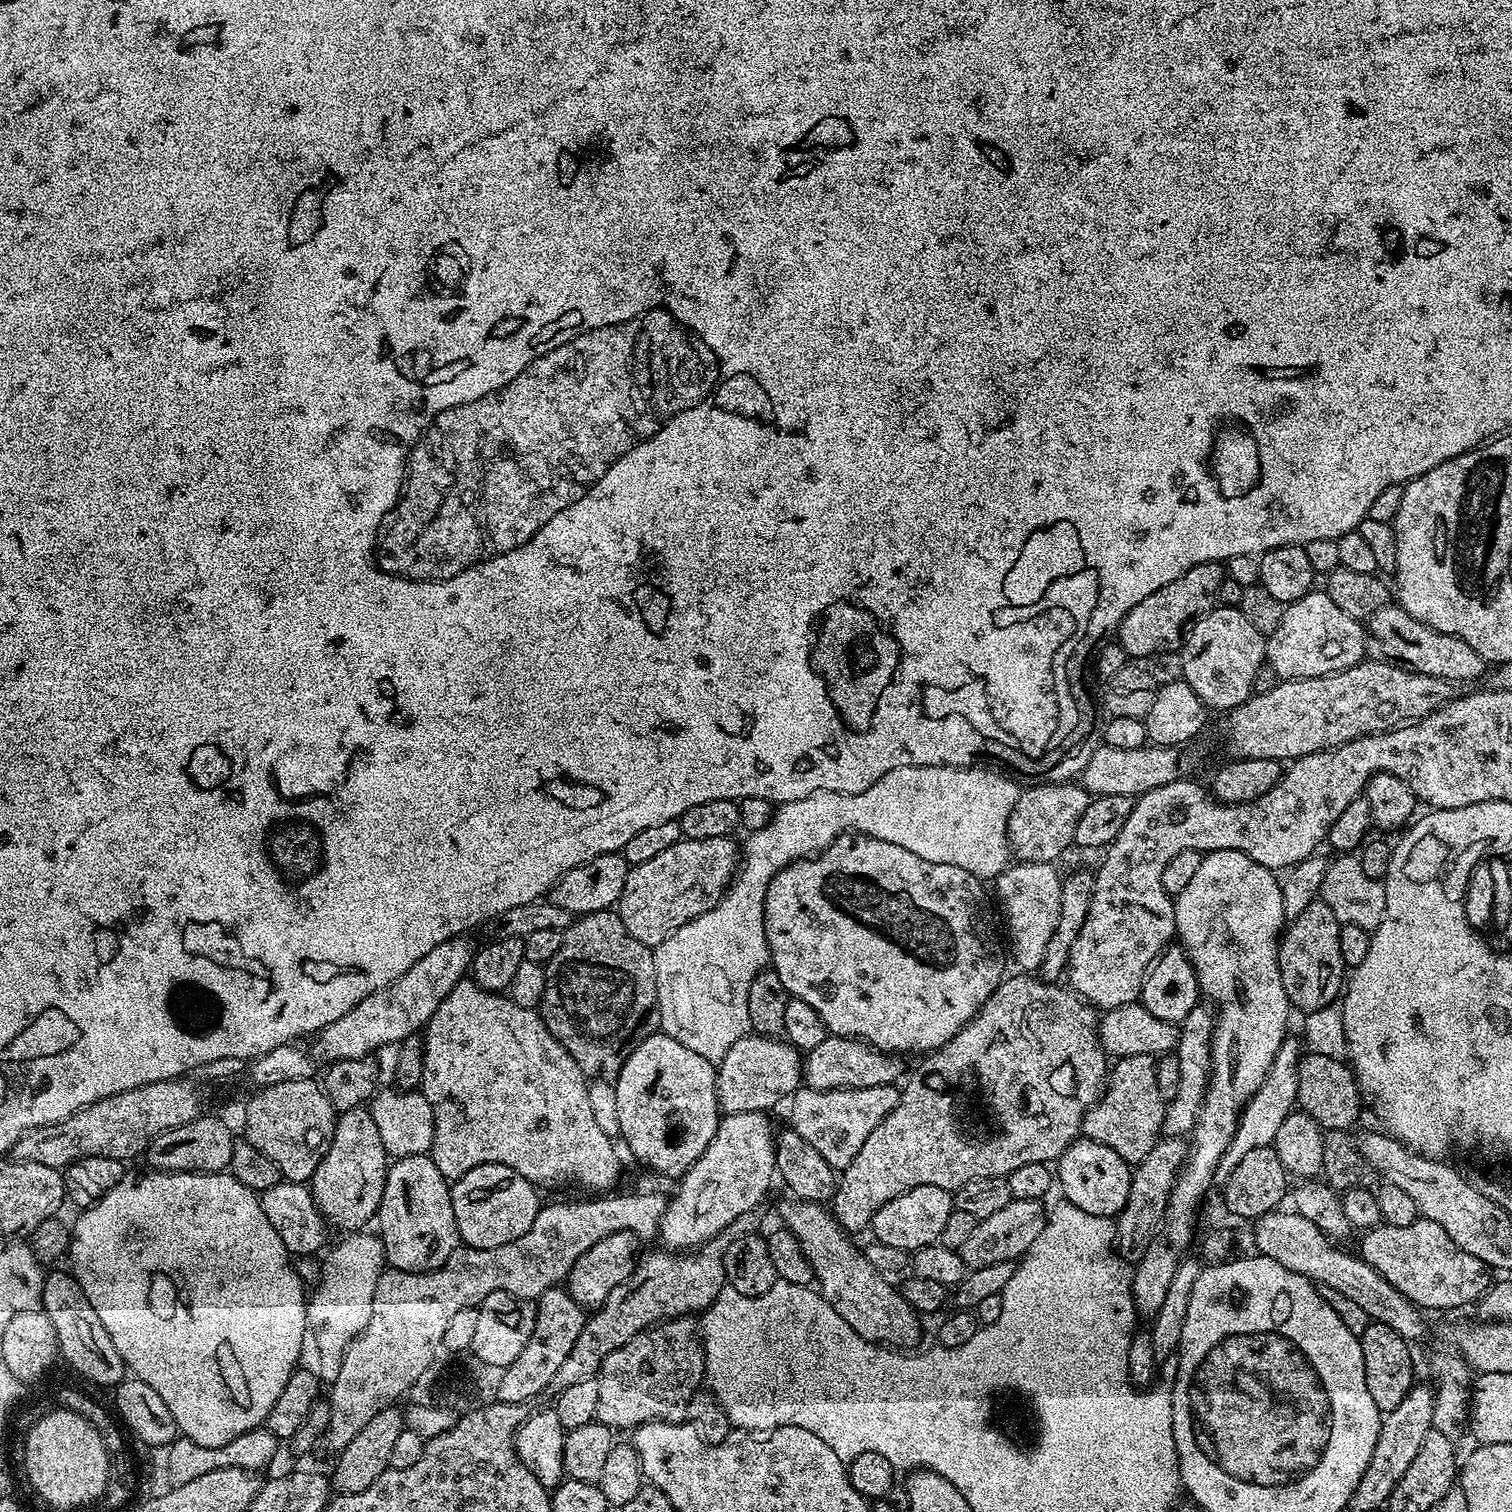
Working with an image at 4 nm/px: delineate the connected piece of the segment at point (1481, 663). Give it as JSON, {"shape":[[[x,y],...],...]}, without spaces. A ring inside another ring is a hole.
{"shape":[[[1389,602],[1385,608],[1379,608],[1368,617],[1364,629],[1364,651],[1371,659],[1381,660],[1383,664],[1393,664],[1408,672],[1430,674],[1449,682],[1476,680],[1486,672],[1486,662],[1474,650],[1470,650],[1462,638],[1442,634],[1418,622],[1418,618],[1411,616],[1396,602]]]}

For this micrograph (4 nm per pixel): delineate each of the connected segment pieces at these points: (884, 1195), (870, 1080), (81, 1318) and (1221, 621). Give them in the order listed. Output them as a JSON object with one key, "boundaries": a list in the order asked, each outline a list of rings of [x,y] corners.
{"boundaries":[[[[1032,974],[1015,975],[1009,975],[1000,981],[994,994],[990,994],[990,998],[980,1007],[973,1020],[961,1032],[954,1034],[950,1042],[946,1042],[935,1052],[927,1053],[921,1059],[924,1061],[917,1066],[916,1073],[912,1077],[909,1075],[903,1081],[900,1088],[900,1104],[894,1106],[894,1110],[890,1110],[890,1114],[881,1124],[874,1126],[870,1138],[862,1142],[862,1150],[854,1154],[854,1162],[850,1162],[850,1166],[846,1166],[839,1173],[836,1191],[833,1192],[830,1201],[830,1211],[845,1232],[857,1234],[856,1232],[862,1231],[863,1228],[865,1231],[871,1225],[874,1214],[878,1214],[878,1210],[882,1210],[886,1202],[898,1198],[898,1194],[906,1194],[906,1190],[914,1190],[914,1186],[938,1186],[955,1190],[966,1182],[974,1182],[978,1178],[994,1178],[995,1176],[1006,1178],[1014,1170],[1018,1170],[1018,1166],[1026,1162],[1048,1164],[1059,1160],[1067,1148],[1081,1135],[1080,1127],[1085,1114],[1100,1101],[1110,1079],[1110,1057],[1100,1042],[1097,1009],[1081,1000],[1071,988],[1063,983],[1048,983]]],[[[830,1034],[819,1046],[814,1046],[814,1050],[810,1050],[803,1057],[802,1080],[807,1087],[814,1090],[865,1088],[866,1086],[896,1084],[905,1075],[904,1064],[900,1060],[903,1059],[890,1058],[889,1053],[872,1047],[864,1040]]],[[[49,1271],[44,1277],[44,1289],[40,1299],[44,1313],[54,1322],[54,1334],[58,1334],[60,1356],[80,1376],[85,1376],[92,1384],[101,1384],[111,1389],[125,1379],[124,1360],[114,1350],[114,1342],[110,1342],[110,1334],[106,1334],[106,1326],[94,1314],[94,1306],[86,1298],[82,1286],[76,1281],[71,1271]]],[[[1217,606],[1192,625],[1180,656],[1183,679],[1202,698],[1205,708],[1231,710],[1254,695],[1254,674],[1266,662],[1266,638],[1250,626],[1239,608]]]]}

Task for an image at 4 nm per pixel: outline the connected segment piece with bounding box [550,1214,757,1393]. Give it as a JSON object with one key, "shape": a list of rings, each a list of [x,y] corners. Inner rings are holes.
{"shape":[[[752,1214],[739,1216],[727,1232],[700,1245],[691,1254],[673,1254],[668,1250],[659,1250],[660,1252],[650,1253],[645,1260],[643,1257],[630,1278],[626,1278],[622,1286],[614,1286],[614,1290],[610,1290],[610,1298],[606,1298],[606,1302],[585,1319],[582,1334],[578,1334],[578,1342],[574,1342],[574,1350],[570,1350],[570,1358],[566,1358],[566,1362],[562,1362],[559,1367],[558,1374],[554,1374],[551,1391],[557,1393],[566,1386],[574,1386],[574,1382],[593,1379],[608,1354],[653,1325],[676,1317],[691,1317],[694,1312],[703,1313],[726,1286],[724,1252],[728,1249],[728,1244],[735,1237],[757,1231],[754,1217]]]}

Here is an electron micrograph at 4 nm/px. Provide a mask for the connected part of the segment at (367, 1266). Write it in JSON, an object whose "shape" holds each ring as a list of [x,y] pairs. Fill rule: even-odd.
{"shape":[[[360,1230],[348,1234],[344,1241],[332,1252],[332,1260],[319,1266],[315,1257],[299,1257],[294,1264],[301,1280],[311,1282],[320,1274],[316,1289],[311,1289],[308,1302],[308,1331],[310,1340],[316,1343],[316,1364],[318,1375],[325,1385],[338,1378],[338,1370],[342,1370],[342,1358],[350,1342],[364,1331],[370,1322],[370,1314],[374,1310],[374,1294],[378,1286],[378,1278],[386,1271],[384,1244],[379,1235]]]}

